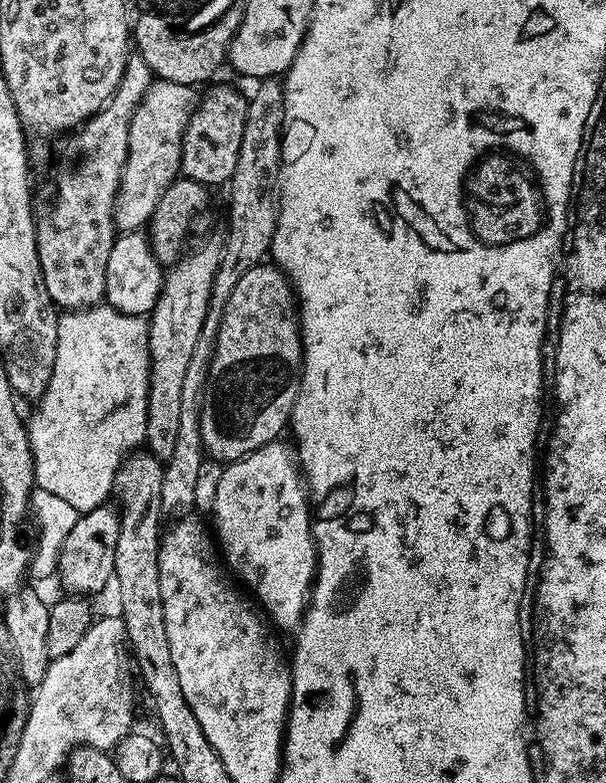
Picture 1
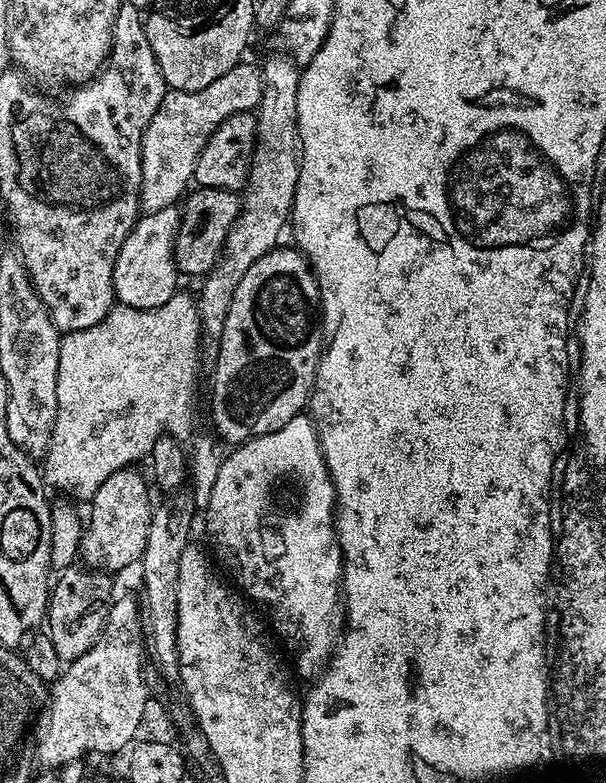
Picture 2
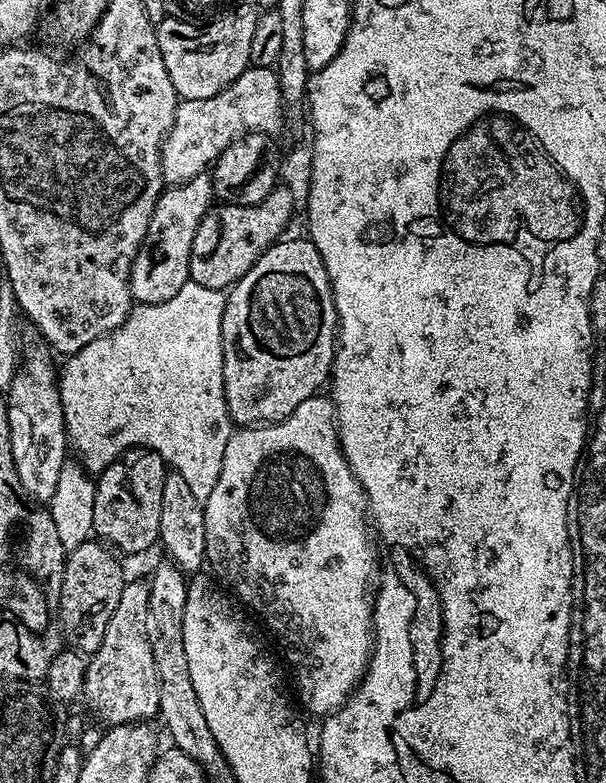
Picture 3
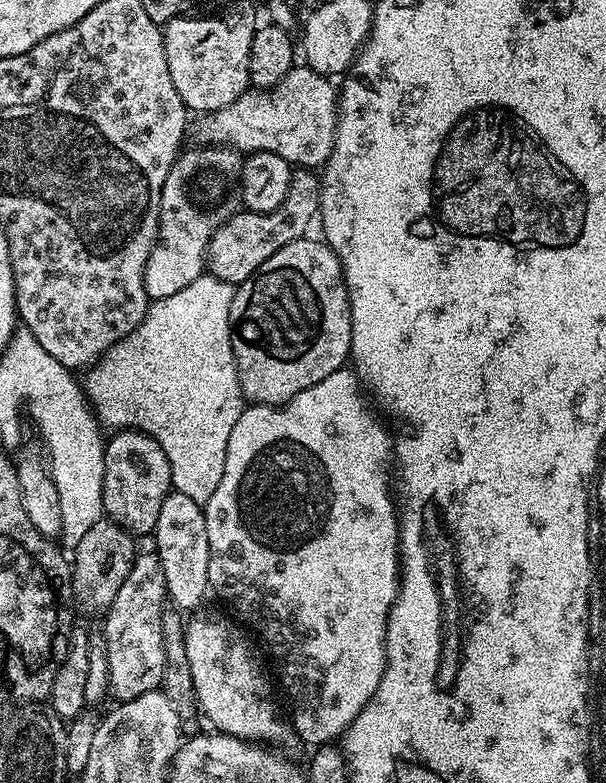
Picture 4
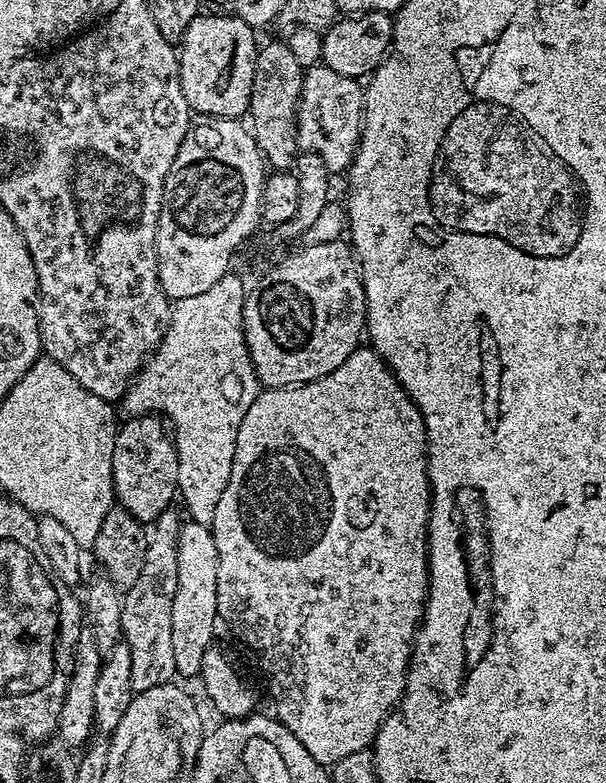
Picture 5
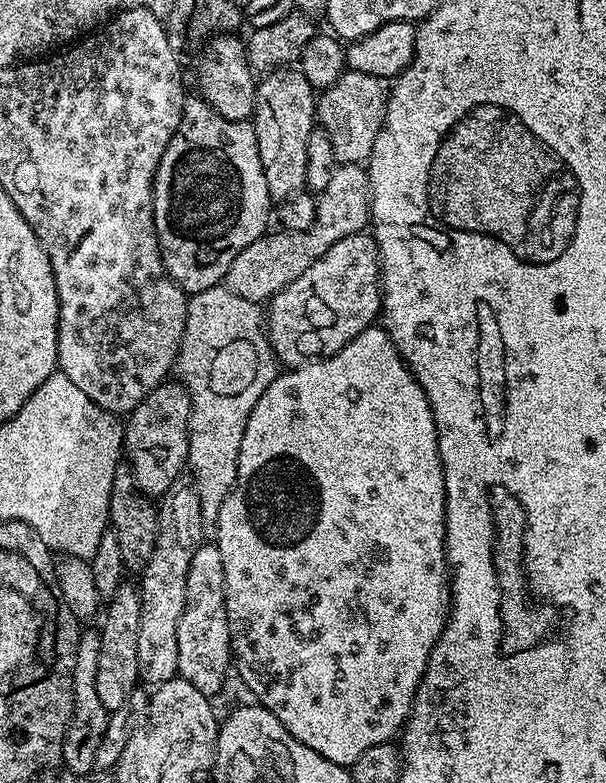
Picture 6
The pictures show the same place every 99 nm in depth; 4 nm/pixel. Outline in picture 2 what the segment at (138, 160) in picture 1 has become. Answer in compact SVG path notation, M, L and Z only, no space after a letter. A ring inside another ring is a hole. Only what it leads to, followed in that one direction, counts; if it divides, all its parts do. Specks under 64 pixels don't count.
M216 79L197 92L165 91L162 106L158 106L158 114L150 118L142 138L140 207L145 213L164 214L160 212L166 211L189 191L196 174L198 154L202 154L202 146L206 146L210 134L220 125L216 120L208 120L208 104L220 84L222 82Z

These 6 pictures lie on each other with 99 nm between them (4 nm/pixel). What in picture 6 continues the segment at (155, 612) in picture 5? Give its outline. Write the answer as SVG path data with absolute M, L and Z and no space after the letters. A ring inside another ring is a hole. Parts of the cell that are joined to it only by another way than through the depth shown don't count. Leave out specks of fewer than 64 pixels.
M182 474L170 482L170 490L166 490L158 500L156 521L156 545L154 554L146 562L139 573L138 587L142 614L138 622L138 670L143 683L159 686L178 676L178 618L182 618L182 610L186 606L186 574L190 572L190 558L194 558L197 548L205 543L206 537L202 530L202 506L198 498L196 484L191 475Z

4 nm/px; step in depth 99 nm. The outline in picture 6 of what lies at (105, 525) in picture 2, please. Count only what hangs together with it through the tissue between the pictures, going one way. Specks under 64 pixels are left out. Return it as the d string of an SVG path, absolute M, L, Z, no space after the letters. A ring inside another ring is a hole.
M165 382L158 385L134 410L127 413L123 421L124 442L123 451L126 453L127 463L132 469L136 484L141 492L149 498L159 498L163 496L166 490L170 490L170 482L178 478L185 471L188 463L188 416L192 413L192 403L188 397L188 392L184 385L179 382Z

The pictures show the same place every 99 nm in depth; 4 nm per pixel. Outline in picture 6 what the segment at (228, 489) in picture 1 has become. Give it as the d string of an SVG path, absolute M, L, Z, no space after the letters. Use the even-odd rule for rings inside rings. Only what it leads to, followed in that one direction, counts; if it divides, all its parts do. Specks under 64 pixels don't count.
M373 326L362 330L362 334L358 334L358 338L354 338L346 346L342 346L342 350L338 350L338 354L302 364L298 368L288 368L281 371L274 378L274 382L270 382L270 386L266 386L262 398L258 398L258 402L254 402L254 410L250 410L250 418L246 422L242 434L242 446L238 450L236 481L222 502L222 510L218 514L218 526L214 537L216 549L222 554L222 570L226 574L226 610L228 611L228 629L230 630L234 653L234 672L235 675L236 672L240 675L241 682L256 695L253 696L255 703L260 704L266 710L270 710L270 714L274 714L274 718L278 718L278 722L282 722L282 726L286 726L286 730L290 730L290 734L294 734L294 738L298 738L298 742L310 746L310 750L322 754L322 758L326 758L330 762L350 766L358 758L362 758L362 754L366 750L370 750L370 746L389 743L393 739L392 735L396 731L397 735L408 723L408 715L412 713L414 694L424 676L430 654L434 650L438 638L444 635L446 623L445 514L444 466L440 459L440 451L436 441L436 419L432 417L430 402L426 398L422 386L418 386L418 382L412 376L412 371L408 369L404 358L398 354L394 342L388 337L388 333L384 331L383 327Z

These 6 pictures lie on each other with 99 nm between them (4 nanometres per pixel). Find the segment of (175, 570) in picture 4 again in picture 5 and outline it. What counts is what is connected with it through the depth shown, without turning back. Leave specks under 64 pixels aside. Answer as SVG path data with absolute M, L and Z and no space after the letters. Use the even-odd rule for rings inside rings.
M181 523L178 538L178 582L172 589L172 609L170 610L170 638L174 649L174 666L176 676L199 677L202 658L206 658L206 650L213 647L218 625L218 550L214 546L211 527L207 524Z

